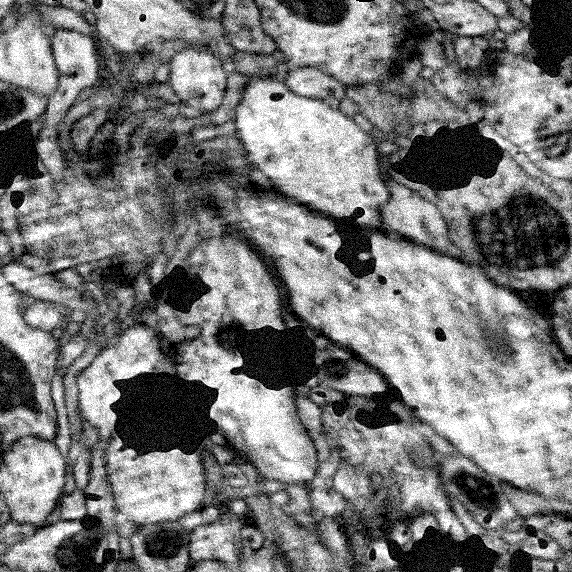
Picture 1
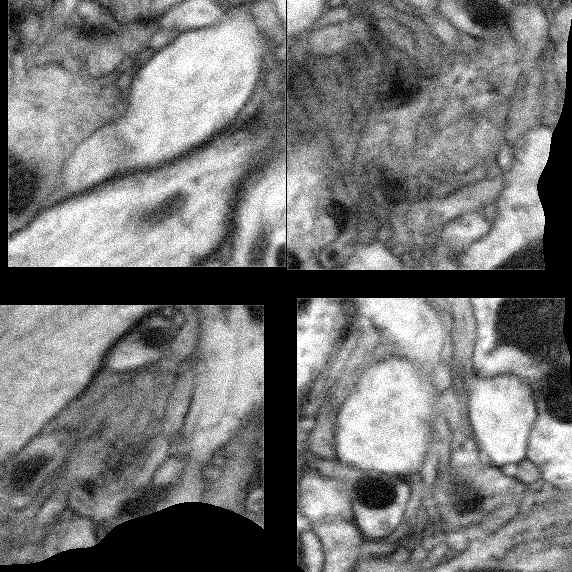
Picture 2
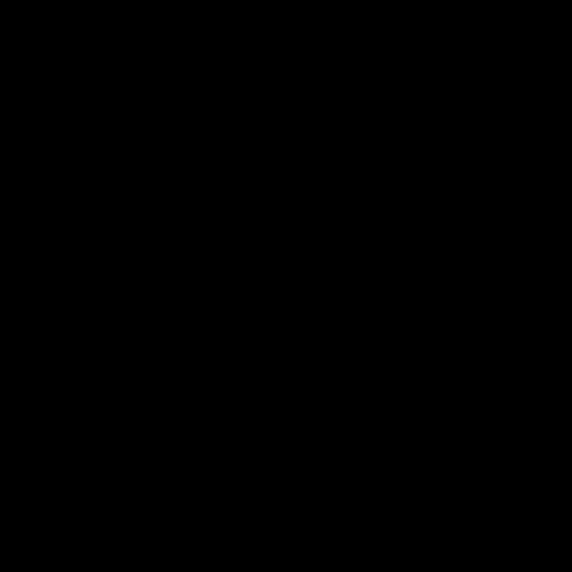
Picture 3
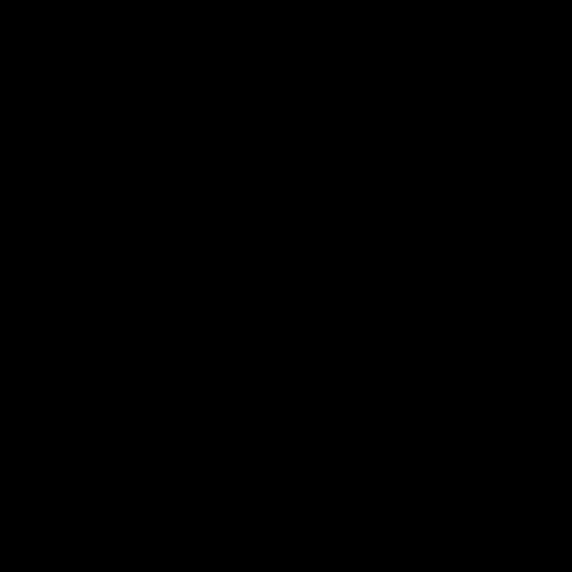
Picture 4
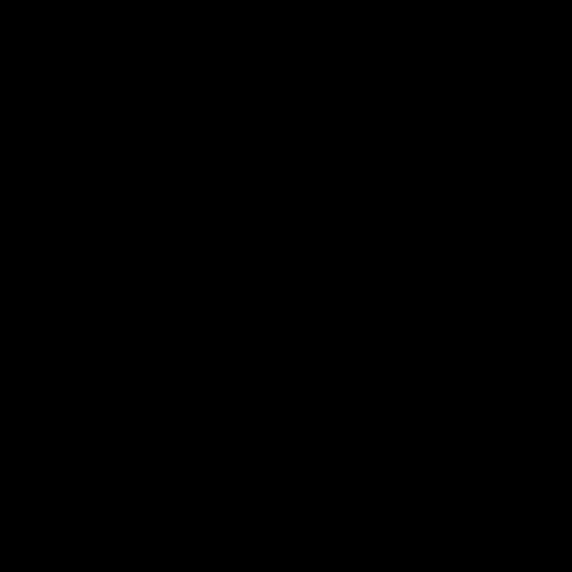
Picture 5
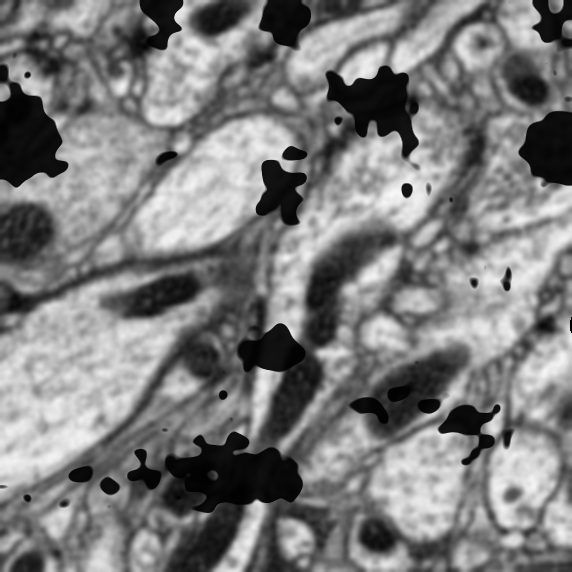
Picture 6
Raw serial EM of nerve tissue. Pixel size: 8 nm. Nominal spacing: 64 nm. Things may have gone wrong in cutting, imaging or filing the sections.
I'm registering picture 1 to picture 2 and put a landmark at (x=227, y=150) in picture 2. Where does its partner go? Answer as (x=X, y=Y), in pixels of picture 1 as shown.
(x=287, y=221)

